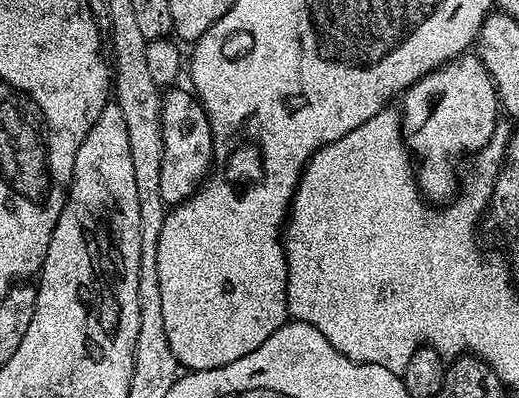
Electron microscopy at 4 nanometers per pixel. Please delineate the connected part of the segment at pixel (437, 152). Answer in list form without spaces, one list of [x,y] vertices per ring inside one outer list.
[[[466,53],[457,56],[456,59],[452,59],[451,62],[446,63],[444,67],[433,71],[429,75],[425,75],[415,85],[411,85],[407,88],[400,103],[401,130],[403,132],[406,147],[409,148],[410,152],[415,156],[416,162],[419,164],[415,171],[415,178],[422,196],[429,201],[434,201],[433,199],[445,199],[441,201],[452,200],[459,187],[459,171],[457,175],[456,169],[453,168],[457,163],[457,158],[459,158],[460,155],[470,154],[469,156],[472,156],[474,153],[480,151],[482,147],[486,147],[486,145],[489,144],[489,139],[493,136],[493,130],[499,126],[499,119],[497,119],[497,111],[499,115],[499,100],[497,97],[497,89],[493,85],[493,78],[489,76],[487,69],[481,64],[481,60],[476,54]]]

